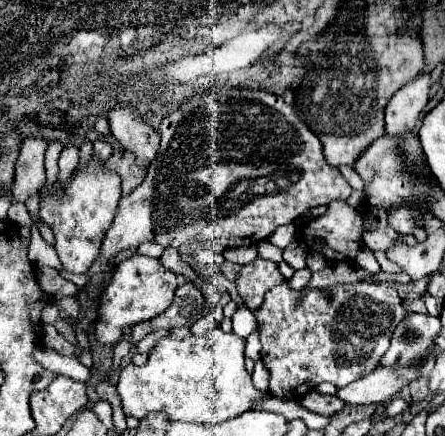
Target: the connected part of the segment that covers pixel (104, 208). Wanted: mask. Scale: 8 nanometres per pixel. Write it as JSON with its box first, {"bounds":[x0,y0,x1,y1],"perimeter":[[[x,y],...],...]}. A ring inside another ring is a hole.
{"bounds":[40,157,120,275],"perimeter":[[[94,157],[86,169],[78,169],[74,173],[62,201],[58,199],[58,185],[54,185],[52,195],[40,203],[40,217],[54,231],[56,237],[54,249],[66,271],[76,275],[88,271],[88,267],[100,253],[104,235],[118,211],[118,201],[120,201],[120,179],[110,177],[110,171],[104,165],[100,165],[98,159]]]}

